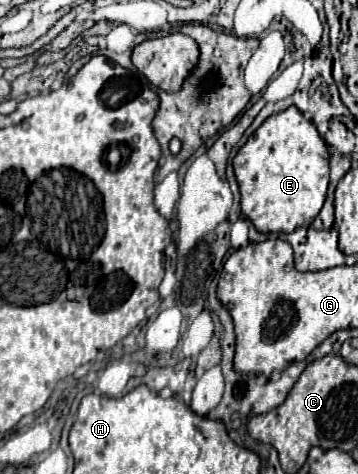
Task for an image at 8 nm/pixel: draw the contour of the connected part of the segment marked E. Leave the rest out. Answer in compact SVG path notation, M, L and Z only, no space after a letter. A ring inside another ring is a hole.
M292 105L282 113L268 117L244 143L244 147L234 157L234 173L242 193L242 213L254 223L260 233L292 233L298 227L306 227L320 213L326 187L329 185L329 153L324 139L318 135L318 129L312 121L304 119L304 115Z

